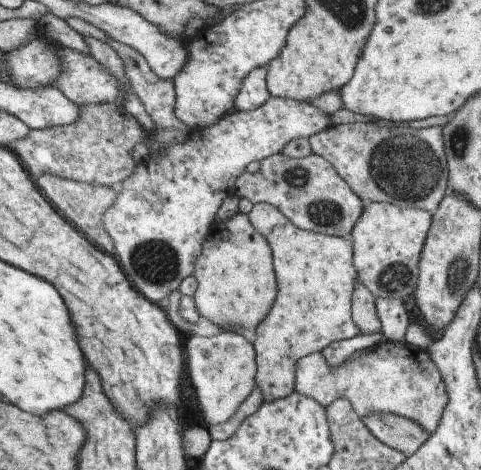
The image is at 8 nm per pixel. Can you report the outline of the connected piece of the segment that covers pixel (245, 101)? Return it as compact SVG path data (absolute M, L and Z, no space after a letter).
M268 66L253 69L245 77L236 98L236 110L252 111L264 105L272 96L268 87Z

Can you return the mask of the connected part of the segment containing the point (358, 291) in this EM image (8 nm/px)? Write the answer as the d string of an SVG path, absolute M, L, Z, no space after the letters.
M360 280L355 284L352 294L351 317L361 333L380 332L380 322L374 309L374 296L361 284Z

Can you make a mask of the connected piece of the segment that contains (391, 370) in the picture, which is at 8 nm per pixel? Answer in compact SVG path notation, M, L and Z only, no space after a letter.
M385 341L381 342L378 345L371 347L370 349L357 349L356 351L351 353L348 359L342 361L339 365L330 366L321 353L319 351L312 352L311 354L305 355L303 358L300 358L297 361L296 366L296 393L300 395L305 395L307 398L316 400L322 407L326 407L327 405L331 404L332 401L335 401L336 398L342 398L347 400L348 403L351 403L353 410L357 413L357 416L362 420L362 418L369 413L393 413L399 415L401 417L410 418L411 421L417 423L421 428L426 432L431 434L437 423L439 422L441 413L445 408L445 405L448 401L448 396L445 390L445 385L443 385L442 378L440 377L439 371L437 367L433 364L433 361L427 357L425 354L425 350L421 350L417 347L409 346L409 344L403 341Z

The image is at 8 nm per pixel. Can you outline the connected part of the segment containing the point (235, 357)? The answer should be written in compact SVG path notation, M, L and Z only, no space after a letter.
M224 330L214 337L192 335L186 343L188 375L207 428L225 424L255 390L256 347L239 332Z

